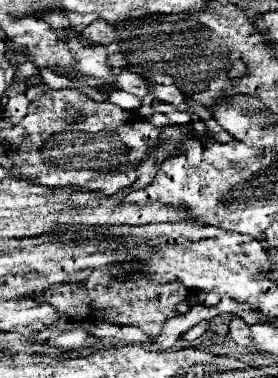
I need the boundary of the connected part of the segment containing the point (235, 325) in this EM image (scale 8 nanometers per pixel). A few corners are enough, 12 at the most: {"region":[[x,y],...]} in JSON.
{"region":[[241,317],[229,323],[229,335],[237,345],[253,345],[249,325]]}

